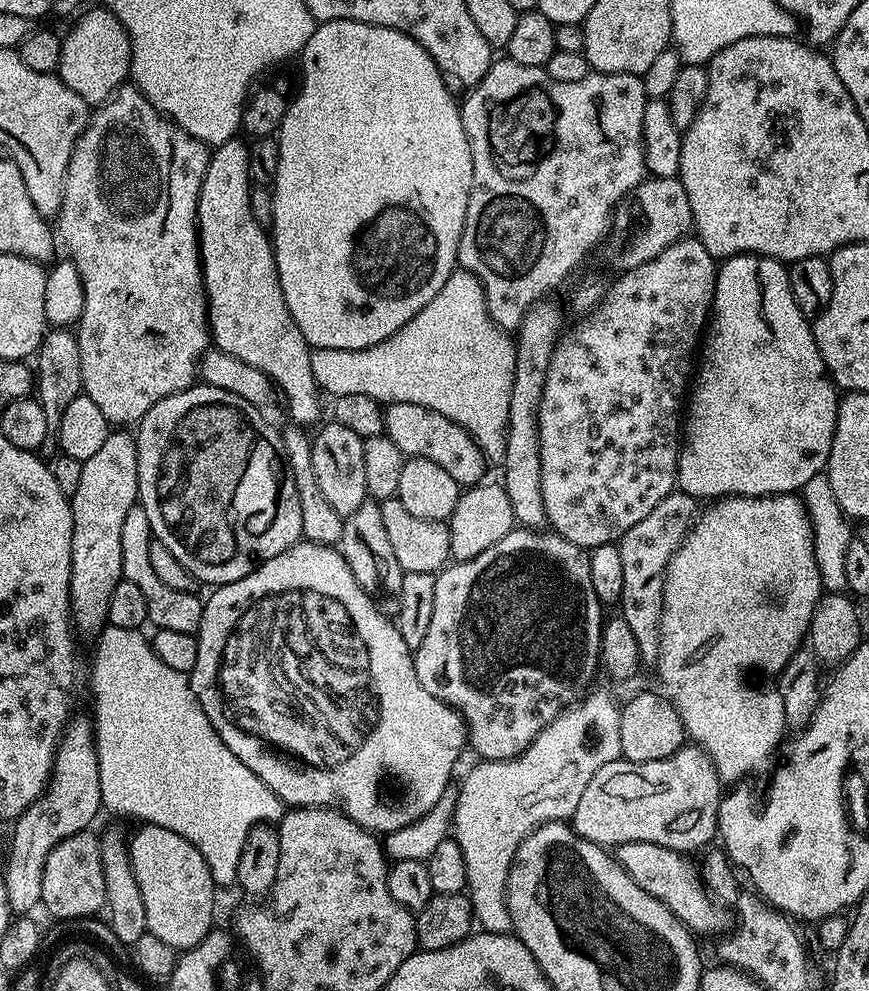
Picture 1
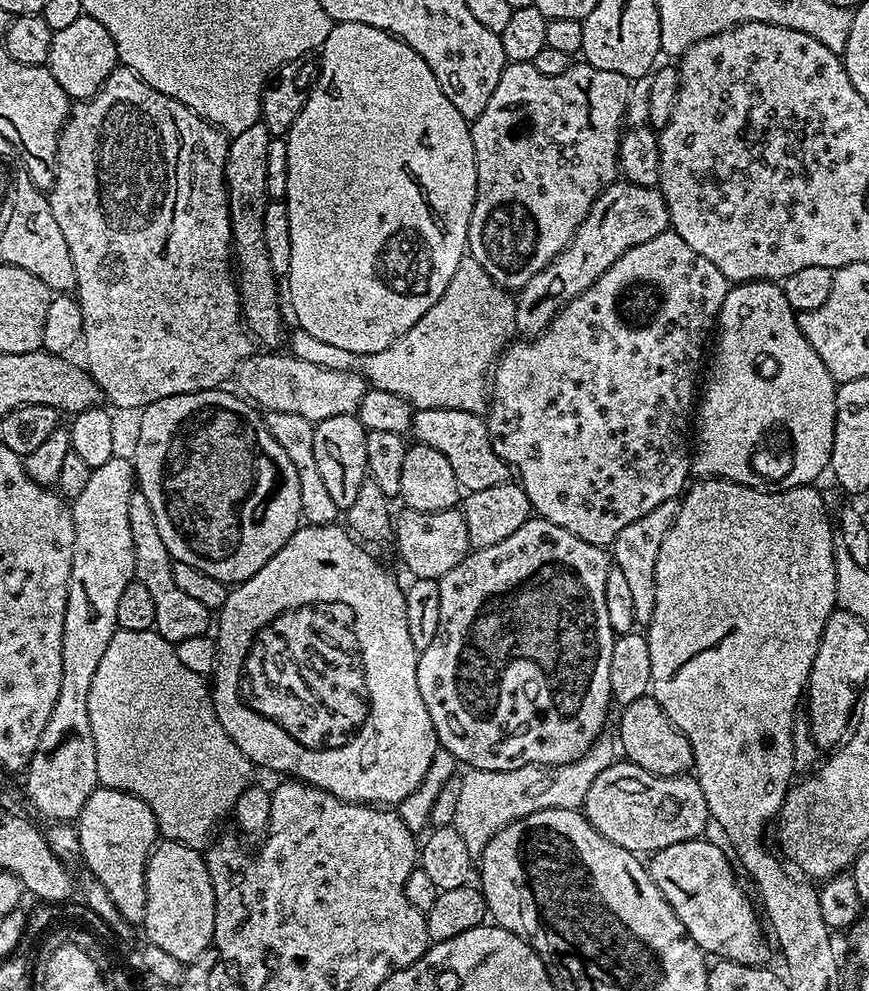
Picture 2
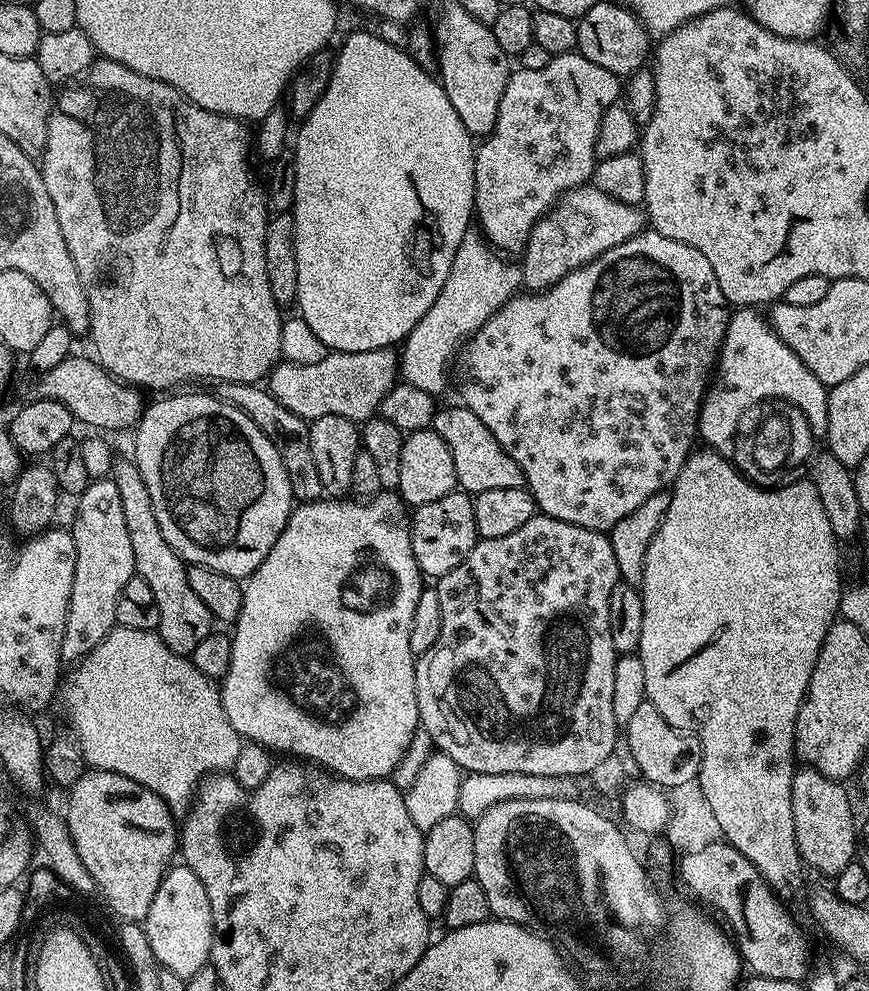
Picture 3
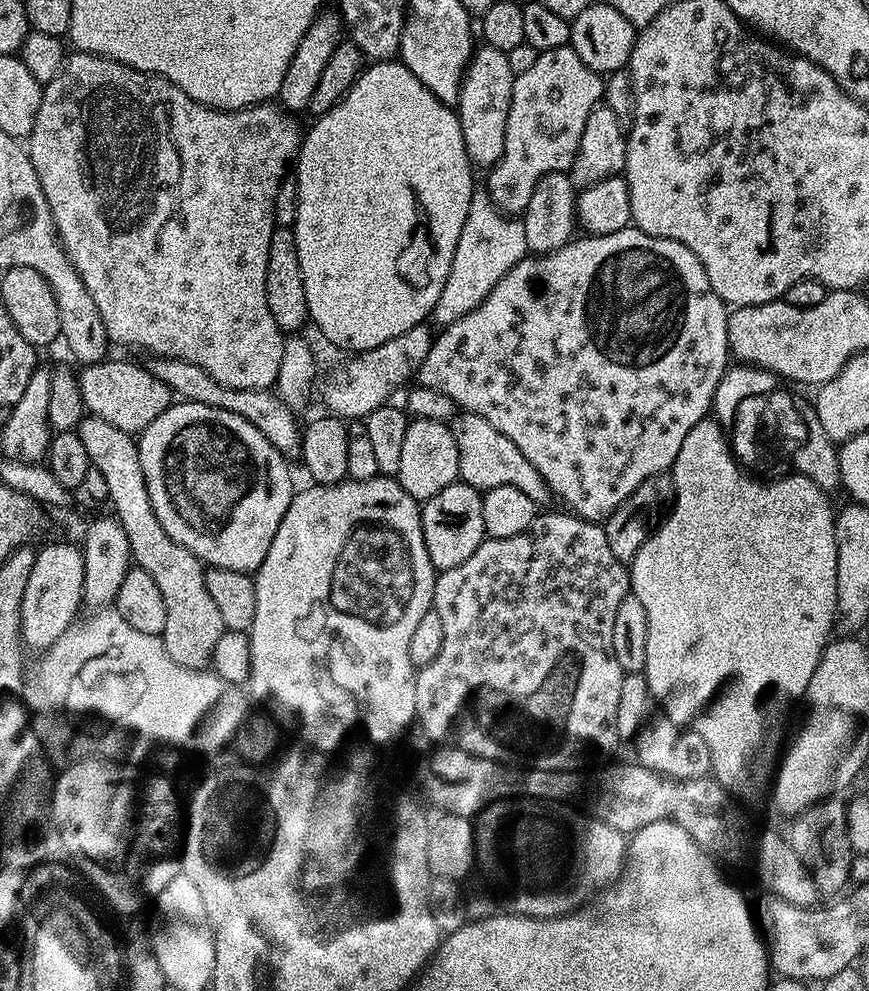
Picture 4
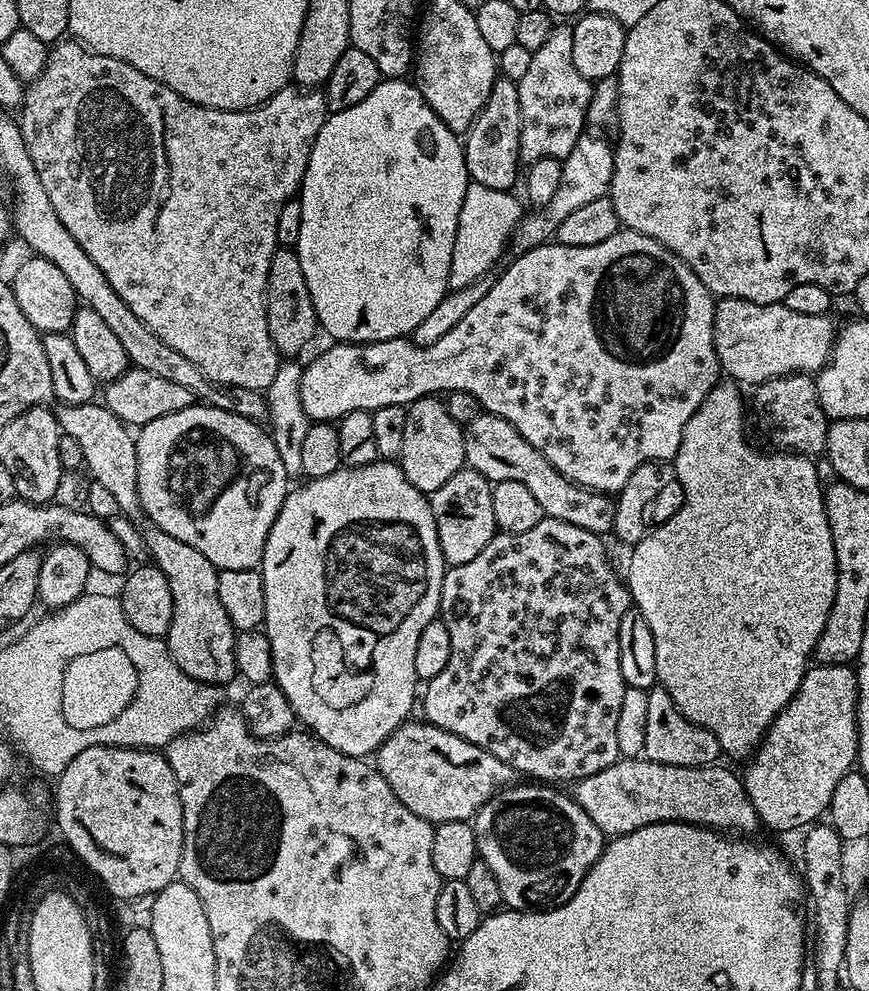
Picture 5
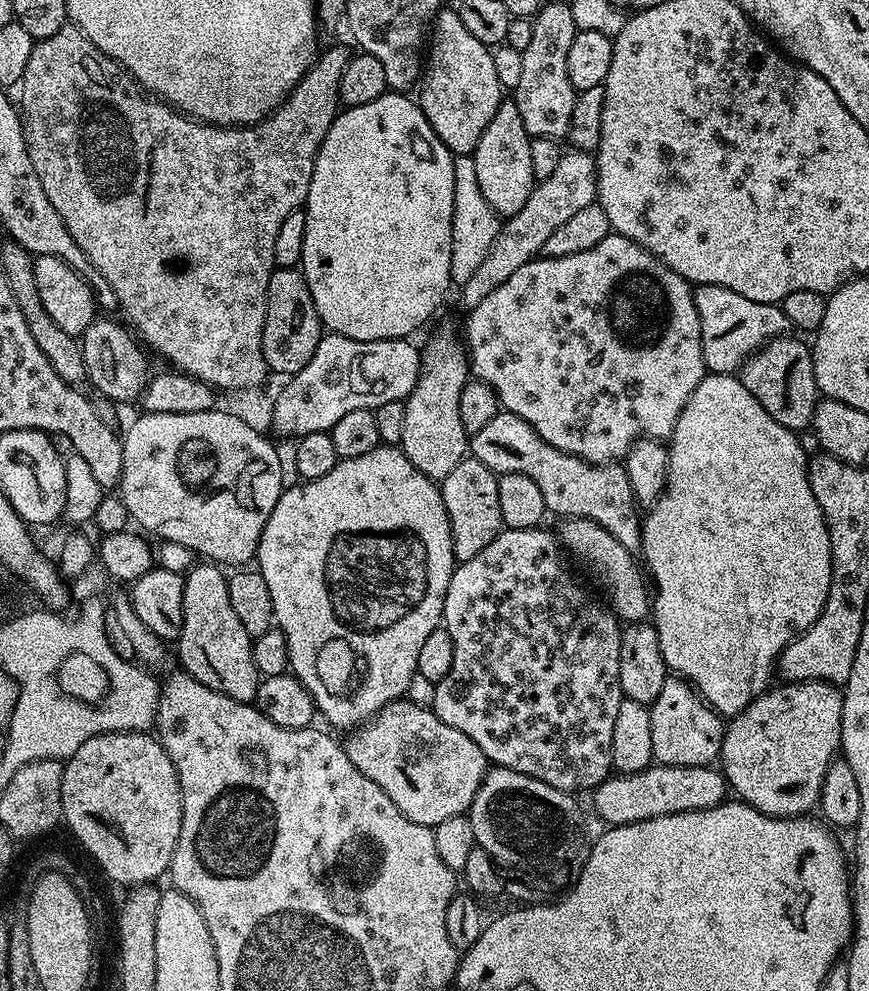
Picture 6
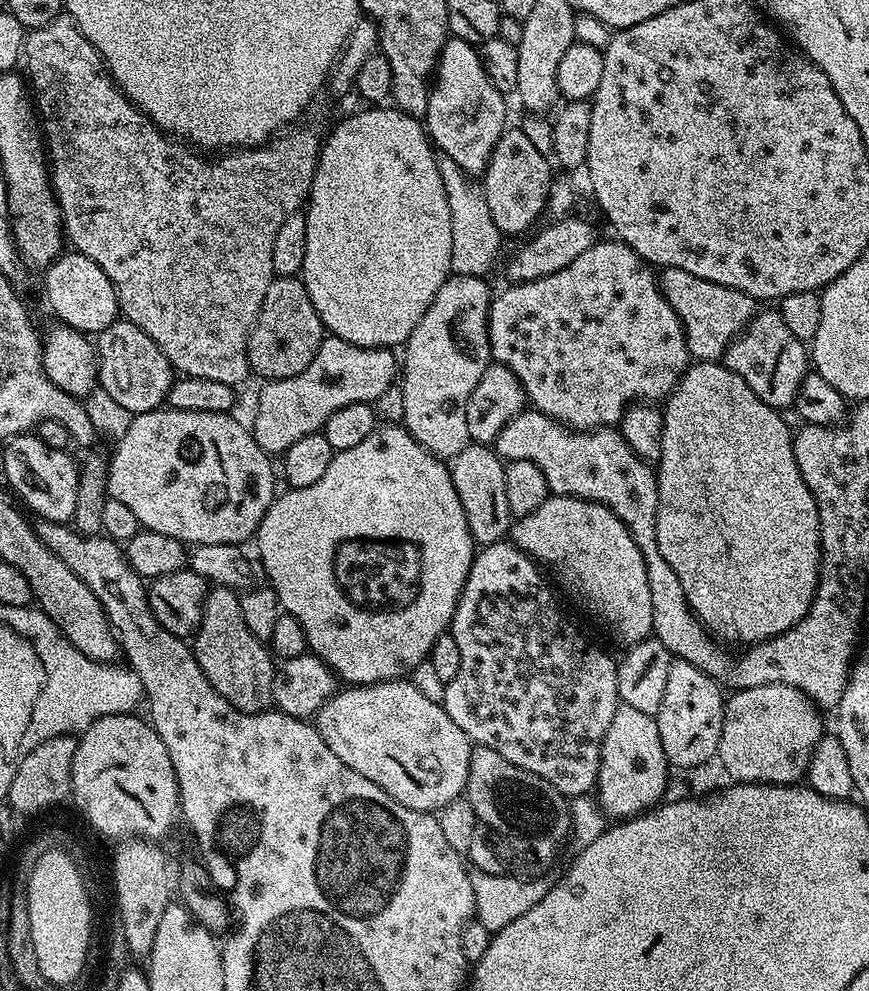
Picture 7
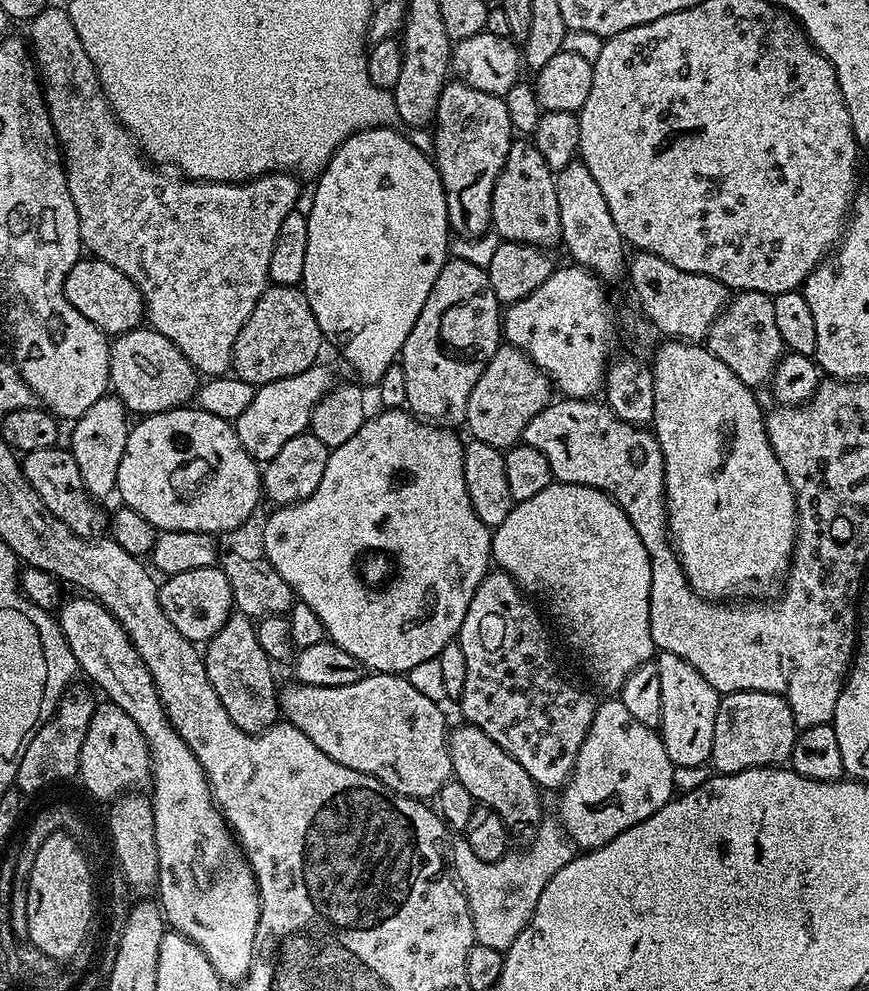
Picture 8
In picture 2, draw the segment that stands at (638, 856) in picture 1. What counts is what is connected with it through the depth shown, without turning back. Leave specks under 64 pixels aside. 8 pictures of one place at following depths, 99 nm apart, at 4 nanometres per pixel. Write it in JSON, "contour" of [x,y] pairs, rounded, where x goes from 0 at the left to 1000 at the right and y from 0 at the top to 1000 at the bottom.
{"contour":[[[815,846],[776,850],[776,854],[749,861],[743,875],[753,894],[762,898],[776,922],[780,922],[788,940],[816,966],[850,973],[883,974],[885,946],[877,935],[871,913],[868,908],[865,913],[864,906],[847,889],[848,877],[839,861],[834,860],[826,853],[818,852]]]}

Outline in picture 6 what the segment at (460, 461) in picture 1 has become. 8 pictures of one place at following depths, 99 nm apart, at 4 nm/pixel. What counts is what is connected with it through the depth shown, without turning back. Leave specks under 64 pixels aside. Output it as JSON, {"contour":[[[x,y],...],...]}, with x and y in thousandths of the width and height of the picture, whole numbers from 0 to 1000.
{"contour":[[[579,414],[572,415],[571,420],[564,422],[559,430],[555,430],[555,434],[542,437],[541,456],[550,462],[550,466],[564,470],[564,474],[568,474],[574,481],[582,478],[605,478],[605,482],[614,482],[634,520],[688,527],[688,531],[693,531],[693,535],[702,535],[702,539],[707,539],[707,543],[711,543],[711,547],[716,547],[723,557],[732,559],[738,556],[739,517],[730,503],[730,494],[725,494],[725,482],[718,476],[717,467],[680,468],[670,462],[651,458],[633,450],[633,446],[628,446],[605,425],[596,422],[596,418]]]}

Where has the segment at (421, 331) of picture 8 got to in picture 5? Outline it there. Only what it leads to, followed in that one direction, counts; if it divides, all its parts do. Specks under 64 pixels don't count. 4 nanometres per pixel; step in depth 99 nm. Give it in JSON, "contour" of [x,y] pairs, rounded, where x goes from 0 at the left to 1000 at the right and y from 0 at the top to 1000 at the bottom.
{"contour":[[[505,399],[488,400],[468,409],[467,435],[463,445],[463,458],[458,461],[460,473],[467,478],[472,490],[496,498],[510,490],[528,472],[535,471],[534,433],[518,422],[514,407]]]}

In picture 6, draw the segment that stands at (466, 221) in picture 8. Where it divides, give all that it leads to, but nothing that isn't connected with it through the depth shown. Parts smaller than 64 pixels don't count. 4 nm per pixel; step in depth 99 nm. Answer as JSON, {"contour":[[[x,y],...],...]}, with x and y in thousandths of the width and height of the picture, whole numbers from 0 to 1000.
{"contour":[[[522,8],[507,9],[498,20],[482,93],[483,109],[504,139],[521,156],[542,156],[555,131],[572,114],[580,90],[573,83],[565,49],[536,29]]]}

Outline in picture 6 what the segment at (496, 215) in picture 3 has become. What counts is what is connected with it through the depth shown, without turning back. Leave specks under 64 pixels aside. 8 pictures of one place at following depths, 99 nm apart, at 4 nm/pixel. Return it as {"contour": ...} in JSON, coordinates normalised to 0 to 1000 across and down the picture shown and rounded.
{"contour":[[[652,2],[627,3],[621,11],[611,17],[611,22],[614,31],[610,42],[605,45],[605,50],[601,52],[601,80],[596,82],[596,87],[591,90],[591,100],[596,107],[596,115],[601,115],[601,123],[609,137],[643,142],[652,138],[656,115],[661,115],[664,92],[651,75],[651,63],[652,55],[656,54],[656,42],[661,42],[665,29],[661,22],[661,14]]]}

